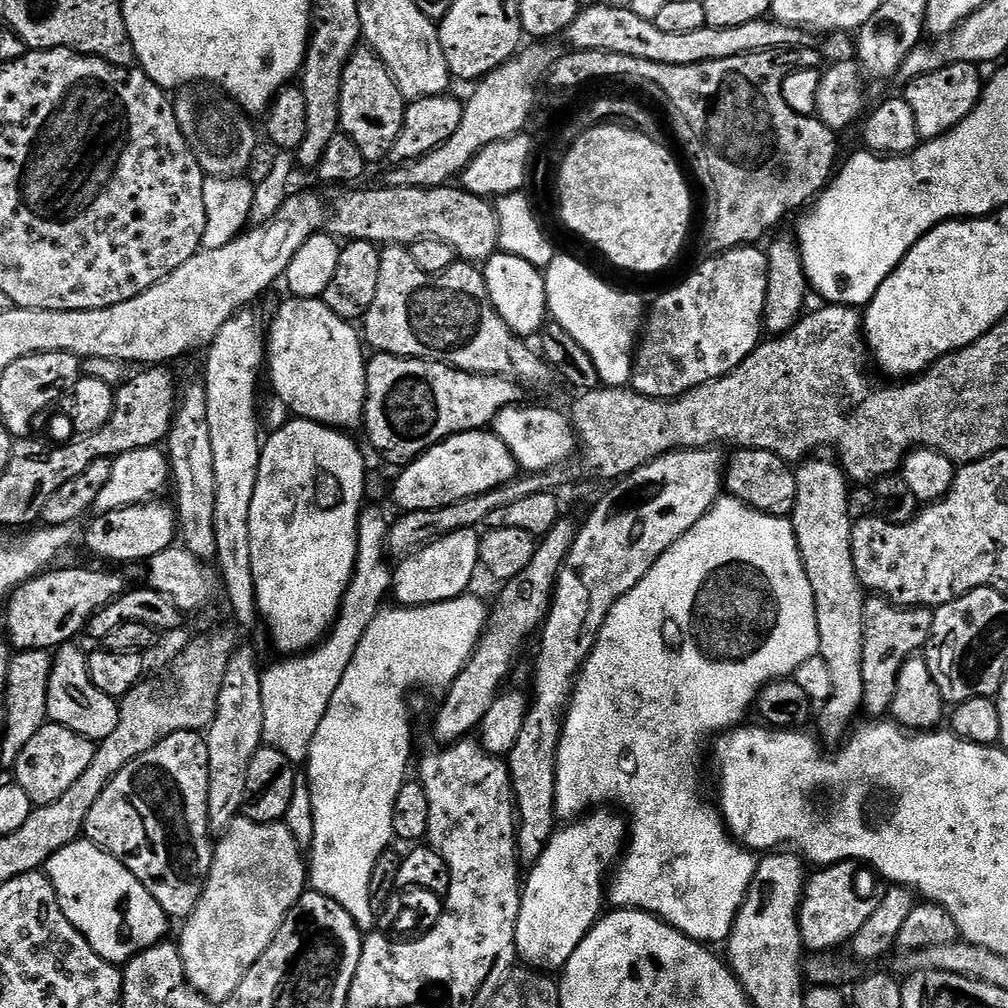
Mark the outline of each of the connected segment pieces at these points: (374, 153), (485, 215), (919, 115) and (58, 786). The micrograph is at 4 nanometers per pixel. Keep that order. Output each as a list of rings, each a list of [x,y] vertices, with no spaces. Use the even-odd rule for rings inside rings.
[[[361,46],[350,58],[342,74],[342,98],[340,99],[340,131],[349,136],[362,150],[365,161],[380,160],[391,153],[394,142],[402,130],[406,101],[398,90],[390,70],[379,60],[371,48]]]
[[[364,186],[341,191],[344,193],[333,204],[330,204],[330,211],[326,216],[326,228],[331,235],[341,241],[365,240],[377,246],[407,246],[419,240],[434,238],[438,242],[446,242],[446,246],[454,246],[457,257],[464,262],[489,260],[499,249],[500,235],[496,225],[495,207],[485,197],[467,192],[462,186],[445,186],[443,188],[360,187]]]
[[[951,64],[907,81],[905,88],[908,89],[902,92],[902,98],[910,110],[914,110],[914,122],[921,141],[945,136],[976,109],[982,91],[980,72],[981,69],[975,64]]]
[[[46,723],[26,746],[22,746],[22,754],[18,754],[14,769],[14,782],[26,792],[26,798],[30,798],[33,806],[52,804],[82,778],[82,774],[92,764],[96,753],[96,744],[87,740],[84,736],[74,734],[61,724]]]

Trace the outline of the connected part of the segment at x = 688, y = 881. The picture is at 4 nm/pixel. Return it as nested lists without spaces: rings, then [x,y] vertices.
[[[727,494],[721,495],[716,505],[714,505],[684,537],[678,542],[674,542],[674,546],[670,546],[670,550],[666,550],[666,554],[662,554],[662,558],[658,558],[658,562],[654,562],[650,574],[646,574],[646,578],[642,578],[642,582],[638,582],[638,586],[634,586],[634,590],[630,590],[630,594],[623,596],[618,603],[612,607],[610,614],[606,618],[606,622],[602,626],[602,630],[598,634],[596,645],[592,647],[592,652],[586,658],[584,665],[580,667],[580,674],[576,677],[576,687],[572,689],[572,700],[569,701],[568,710],[564,714],[564,726],[560,729],[560,745],[558,746],[558,754],[556,755],[556,814],[561,821],[571,822],[585,815],[589,810],[595,809],[597,806],[616,806],[612,804],[621,804],[621,806],[624,807],[622,812],[626,817],[627,823],[630,825],[630,835],[627,837],[626,847],[618,863],[615,865],[614,871],[611,873],[610,883],[606,888],[606,900],[609,905],[612,903],[611,907],[613,909],[649,912],[650,915],[658,917],[659,920],[666,921],[672,928],[676,928],[682,934],[686,934],[690,939],[701,941],[708,946],[716,946],[719,940],[720,943],[727,941],[730,930],[734,926],[734,918],[738,914],[742,902],[748,896],[748,887],[756,873],[758,860],[749,849],[737,844],[736,841],[728,835],[719,811],[717,811],[713,805],[711,808],[711,806],[696,793],[696,787],[700,784],[700,747],[702,747],[708,739],[711,741],[717,734],[727,733],[729,730],[743,725],[745,723],[744,715],[746,715],[748,711],[750,713],[753,711],[756,703],[756,695],[758,695],[771,680],[782,680],[791,677],[793,673],[795,673],[796,668],[802,666],[802,662],[806,662],[812,656],[817,655],[819,651],[818,618],[816,617],[816,607],[814,606],[814,590],[810,590],[810,578],[806,578],[806,570],[802,566],[802,558],[798,550],[798,542],[794,538],[791,519],[783,516],[767,516],[764,512],[754,510],[750,505],[744,504],[741,500],[736,500]]]

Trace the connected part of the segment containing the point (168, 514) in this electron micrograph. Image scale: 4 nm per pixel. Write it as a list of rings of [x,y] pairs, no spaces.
[[[149,502],[146,504],[135,504],[134,506],[130,506],[129,508],[119,508],[116,512],[105,512],[103,514],[97,515],[95,518],[96,521],[93,522],[92,525],[89,526],[88,529],[83,529],[82,532],[82,540],[84,536],[84,544],[86,547],[89,548],[90,551],[93,552],[94,555],[97,556],[100,560],[113,560],[116,564],[132,564],[135,560],[141,560],[141,562],[147,562],[151,560],[154,554],[162,554],[162,550],[166,550],[167,548],[173,547],[174,541],[177,539],[178,536],[178,529],[176,526],[176,514],[175,511],[171,507],[168,508],[164,504],[160,504],[161,502]]]

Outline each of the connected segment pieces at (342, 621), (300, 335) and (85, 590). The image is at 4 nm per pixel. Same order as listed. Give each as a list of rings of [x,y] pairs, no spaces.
[[[365,505],[361,509],[358,526],[358,552],[355,560],[355,570],[352,572],[351,581],[347,590],[344,591],[340,600],[340,610],[335,623],[329,629],[329,633],[313,650],[306,653],[286,658],[282,664],[276,664],[267,668],[261,673],[262,682],[262,714],[263,714],[263,738],[262,742],[270,748],[278,749],[286,754],[293,763],[303,763],[308,756],[310,742],[314,738],[314,733],[318,730],[318,725],[325,717],[326,709],[330,700],[334,696],[334,691],[338,690],[338,685],[342,682],[342,677],[346,674],[346,669],[350,666],[350,661],[354,658],[354,652],[358,648],[358,642],[362,640],[362,634],[369,629],[371,622],[383,607],[384,596],[388,596],[392,586],[391,567],[387,566],[386,543],[389,521],[385,520],[380,507]]]
[[[288,298],[288,301],[281,306],[276,312],[276,317],[272,320],[272,325],[266,328],[266,376],[268,372],[268,380],[272,383],[272,388],[276,391],[276,396],[292,411],[293,417],[302,420],[313,420],[319,424],[327,424],[329,428],[339,428],[341,430],[359,429],[364,422],[364,403],[366,402],[366,374],[368,373],[368,365],[366,363],[365,345],[362,343],[362,336],[359,331],[356,332],[351,323],[342,318],[338,318],[338,314],[334,314],[334,310],[330,310],[330,306],[324,304],[323,299],[301,300],[299,298]]]
[[[64,568],[61,572],[45,571],[27,580],[7,597],[7,639],[16,650],[43,648],[55,650],[62,644],[75,641],[79,632],[87,629],[92,615],[105,608],[126,591],[126,584],[112,572],[91,572],[88,568]]]

